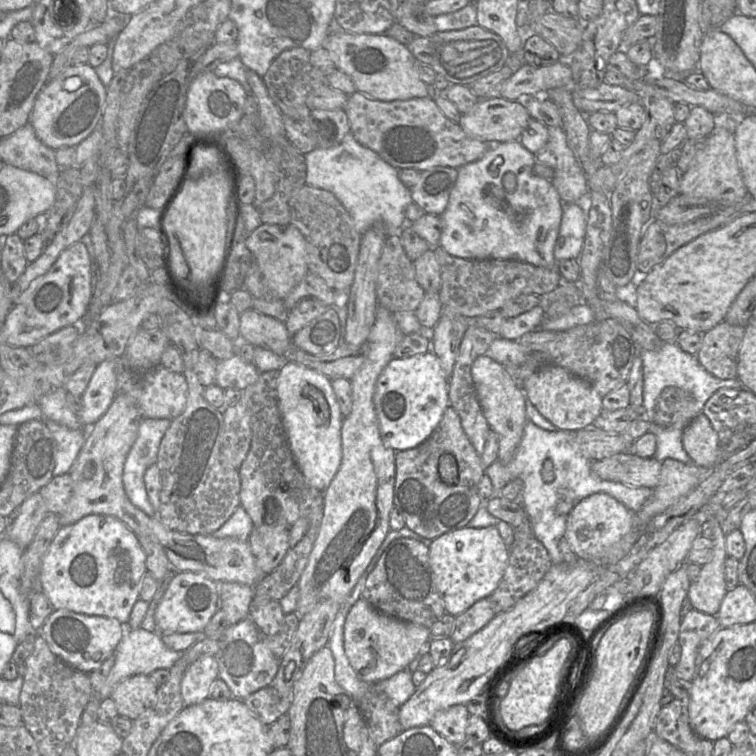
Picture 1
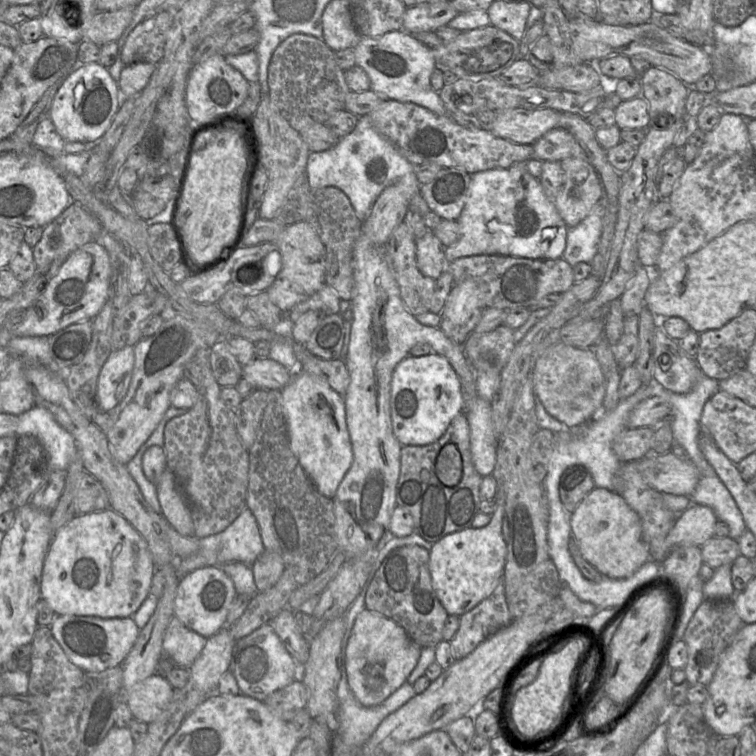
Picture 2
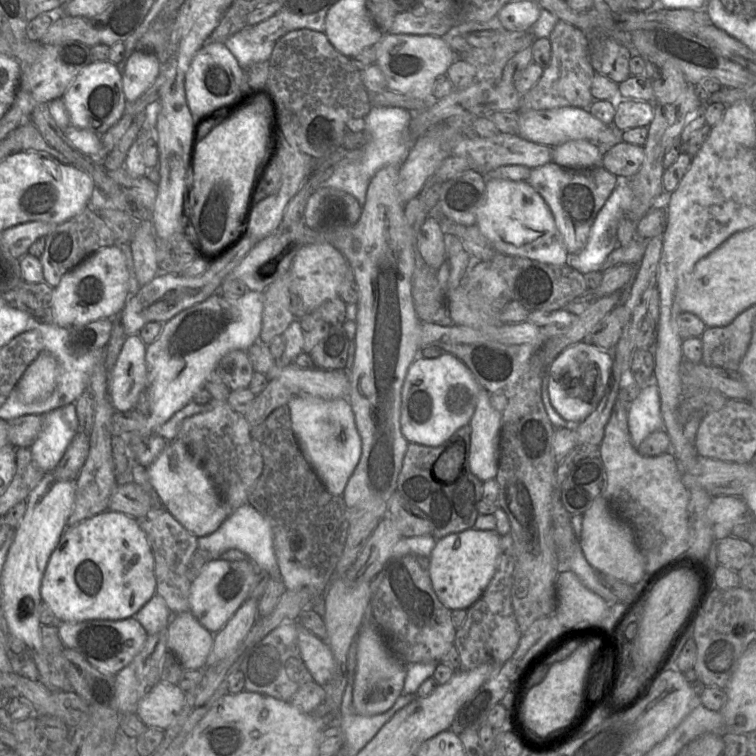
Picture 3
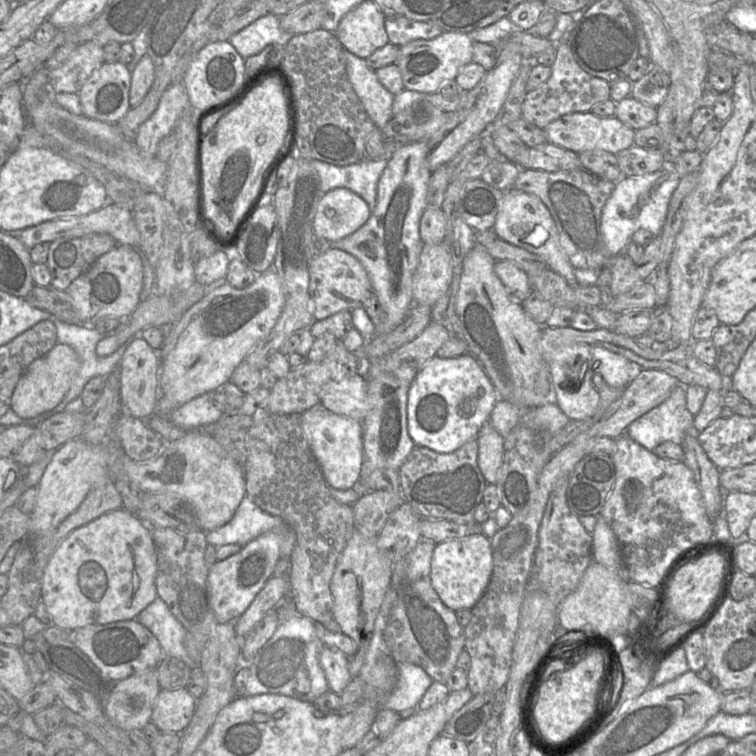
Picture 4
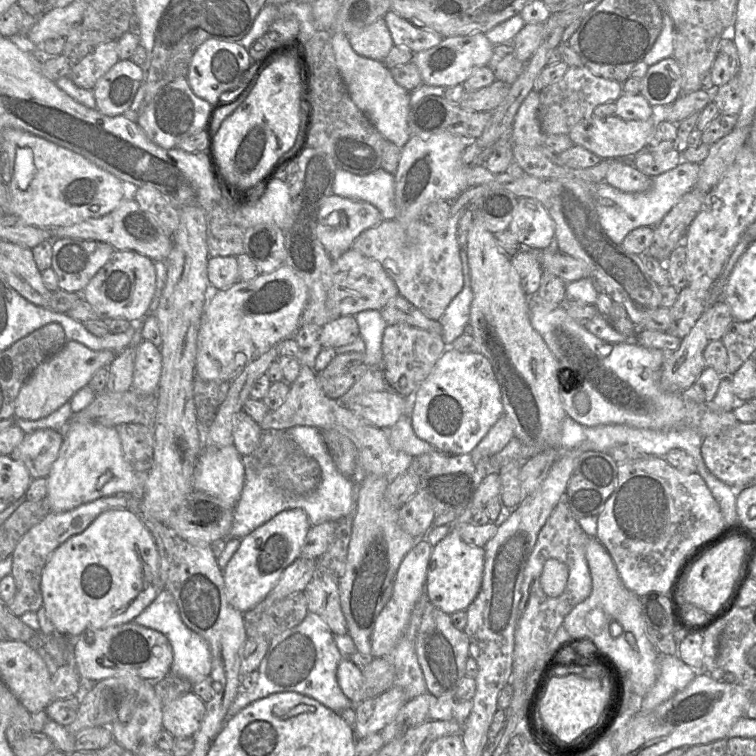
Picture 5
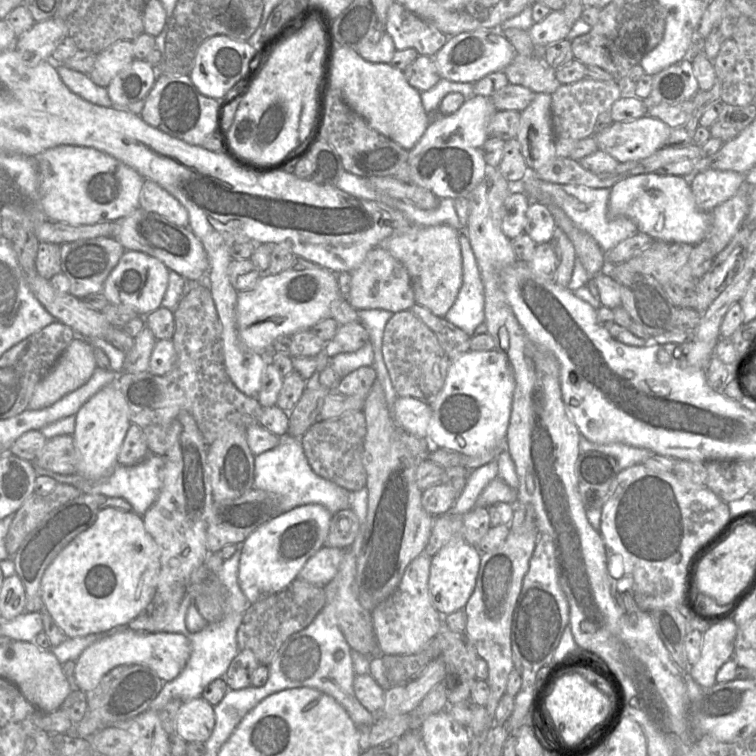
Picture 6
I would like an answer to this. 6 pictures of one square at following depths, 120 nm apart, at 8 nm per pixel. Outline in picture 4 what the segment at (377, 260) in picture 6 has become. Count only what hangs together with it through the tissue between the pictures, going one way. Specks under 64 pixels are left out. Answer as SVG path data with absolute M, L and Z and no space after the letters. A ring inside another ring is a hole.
M330 248L314 258L309 267L309 275L309 294L314 304L315 320L362 307L365 296L372 291L368 274L360 261L341 249Z

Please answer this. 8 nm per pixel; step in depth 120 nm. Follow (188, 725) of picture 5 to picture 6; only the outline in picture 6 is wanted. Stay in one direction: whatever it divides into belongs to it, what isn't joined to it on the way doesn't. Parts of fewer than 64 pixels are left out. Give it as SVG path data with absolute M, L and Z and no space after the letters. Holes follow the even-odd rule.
M202 697L183 701L176 716L176 735L188 742L208 740L215 726L214 706Z

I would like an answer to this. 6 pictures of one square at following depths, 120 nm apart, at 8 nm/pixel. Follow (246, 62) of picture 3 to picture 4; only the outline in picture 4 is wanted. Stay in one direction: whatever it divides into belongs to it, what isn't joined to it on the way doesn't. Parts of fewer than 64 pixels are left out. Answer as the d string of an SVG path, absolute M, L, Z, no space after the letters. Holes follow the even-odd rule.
M267 13L231 36L229 42L246 60L270 44L286 45L292 36L281 28L280 16Z

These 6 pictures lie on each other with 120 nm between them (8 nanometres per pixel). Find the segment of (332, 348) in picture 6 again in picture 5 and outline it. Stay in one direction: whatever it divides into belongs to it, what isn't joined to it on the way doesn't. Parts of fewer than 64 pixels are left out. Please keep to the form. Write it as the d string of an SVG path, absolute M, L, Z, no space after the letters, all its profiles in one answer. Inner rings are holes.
M347 315L322 326L319 341L323 347L338 348L354 342L359 337L360 331L355 316Z

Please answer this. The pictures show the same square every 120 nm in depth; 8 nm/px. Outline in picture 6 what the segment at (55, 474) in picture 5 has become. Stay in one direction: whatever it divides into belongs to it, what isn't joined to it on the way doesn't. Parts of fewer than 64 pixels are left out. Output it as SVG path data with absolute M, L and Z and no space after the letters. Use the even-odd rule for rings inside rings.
M107 385L92 396L78 410L73 433L76 451L76 473L89 479L107 476L118 464L117 457L131 424L129 409L122 393L114 386Z

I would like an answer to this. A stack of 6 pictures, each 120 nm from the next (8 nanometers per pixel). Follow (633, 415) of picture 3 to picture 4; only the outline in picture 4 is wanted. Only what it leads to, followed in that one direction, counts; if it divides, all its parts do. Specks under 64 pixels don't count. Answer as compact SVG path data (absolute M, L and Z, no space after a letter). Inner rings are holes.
M678 385L665 401L633 421L625 433L652 452L665 441L682 445L686 434L696 433L693 418L686 406L686 387Z

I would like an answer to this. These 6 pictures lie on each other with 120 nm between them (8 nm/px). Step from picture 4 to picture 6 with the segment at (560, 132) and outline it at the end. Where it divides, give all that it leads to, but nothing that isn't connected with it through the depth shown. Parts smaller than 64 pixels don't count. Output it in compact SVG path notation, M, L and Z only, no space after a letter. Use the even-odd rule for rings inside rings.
M646 115L631 122L613 122L592 137L599 151L624 163L647 158L664 148L671 129L662 121Z

